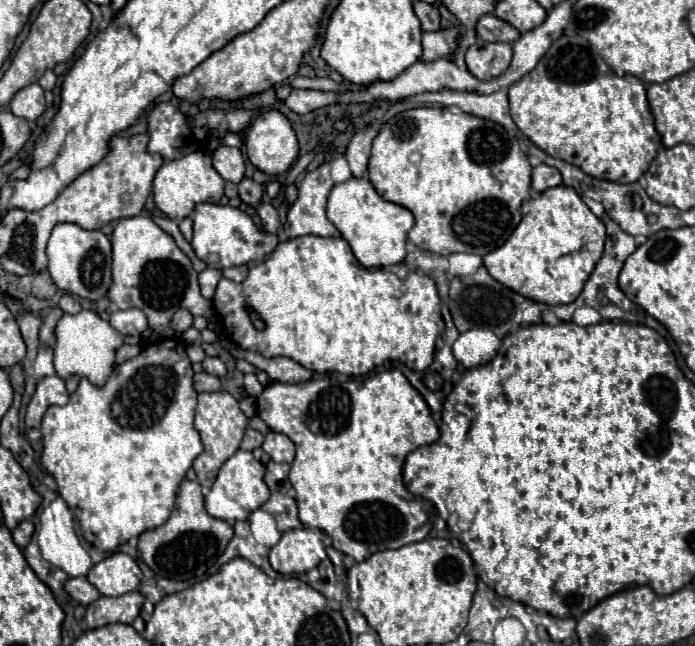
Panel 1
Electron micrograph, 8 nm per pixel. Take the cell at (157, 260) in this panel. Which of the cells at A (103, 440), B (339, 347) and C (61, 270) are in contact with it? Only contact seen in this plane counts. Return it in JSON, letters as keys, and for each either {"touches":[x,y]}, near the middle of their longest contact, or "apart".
{"A":{"touches":[164,338]},"B":{"touches":[212,307]},"C":{"touches":[110,267]}}

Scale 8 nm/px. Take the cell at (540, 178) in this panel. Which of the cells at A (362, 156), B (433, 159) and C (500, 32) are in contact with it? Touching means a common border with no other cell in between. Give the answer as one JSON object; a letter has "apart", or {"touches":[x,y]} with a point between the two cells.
{"A":"apart","B":{"touches":[530,181]},"C":"apart"}

